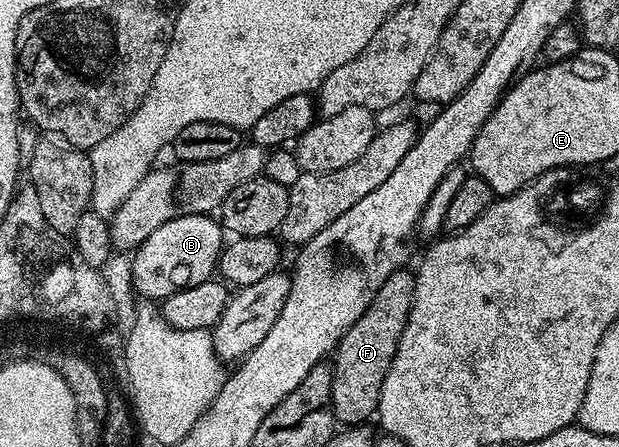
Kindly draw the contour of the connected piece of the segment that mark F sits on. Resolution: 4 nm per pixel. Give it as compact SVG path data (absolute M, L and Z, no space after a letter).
M401 269L390 273L382 289L374 293L374 301L370 301L366 313L362 313L362 317L358 317L358 321L354 321L354 325L340 339L340 345L334 352L336 363L334 362L332 373L332 411L336 414L337 424L364 425L369 422L367 419L371 415L373 418L377 414L376 406L382 393L382 381L386 381L386 373L394 361L396 346L408 324L415 288L416 277L411 270Z

